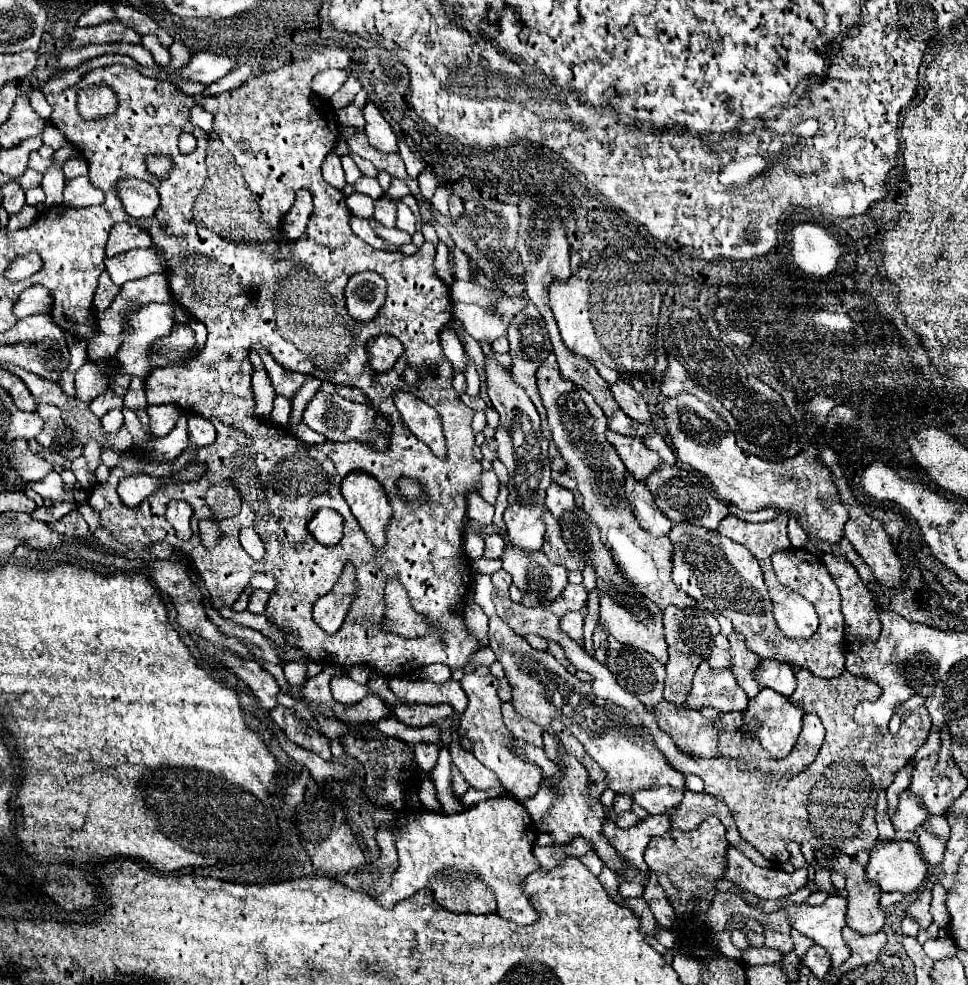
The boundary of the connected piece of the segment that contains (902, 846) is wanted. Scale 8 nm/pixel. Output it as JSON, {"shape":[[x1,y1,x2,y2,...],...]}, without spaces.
{"shape":[[884,842,870,852,866,878,874,880,882,892,914,892,922,886,928,864,912,842]]}

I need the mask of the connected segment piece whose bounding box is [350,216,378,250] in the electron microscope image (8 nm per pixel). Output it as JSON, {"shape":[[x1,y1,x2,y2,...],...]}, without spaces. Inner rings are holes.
{"shape":[[352,216,350,224,352,224,352,232,354,232,358,238,362,238,366,244,370,244,372,248,378,250,378,234,376,234,374,228,368,224,368,220,358,218,358,216]]}

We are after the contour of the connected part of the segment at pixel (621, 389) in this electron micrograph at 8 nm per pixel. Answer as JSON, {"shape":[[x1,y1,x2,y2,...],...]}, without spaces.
{"shape":[[618,380,616,384,610,386,612,394,614,394,614,400,618,402,618,406,636,422,640,424,650,424,652,422,652,416,646,408,646,402,642,400,642,396,630,386,626,384,624,380]]}

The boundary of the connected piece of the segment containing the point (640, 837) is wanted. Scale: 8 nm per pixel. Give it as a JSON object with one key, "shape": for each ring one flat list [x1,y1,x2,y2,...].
{"shape":[[666,814,650,816,648,820,642,820,638,826,622,830,614,822,608,822,602,826,602,834,608,838,608,842,618,850,618,854,634,864,640,872,648,872,644,862,644,850,652,836,664,834,670,830,670,820]]}

